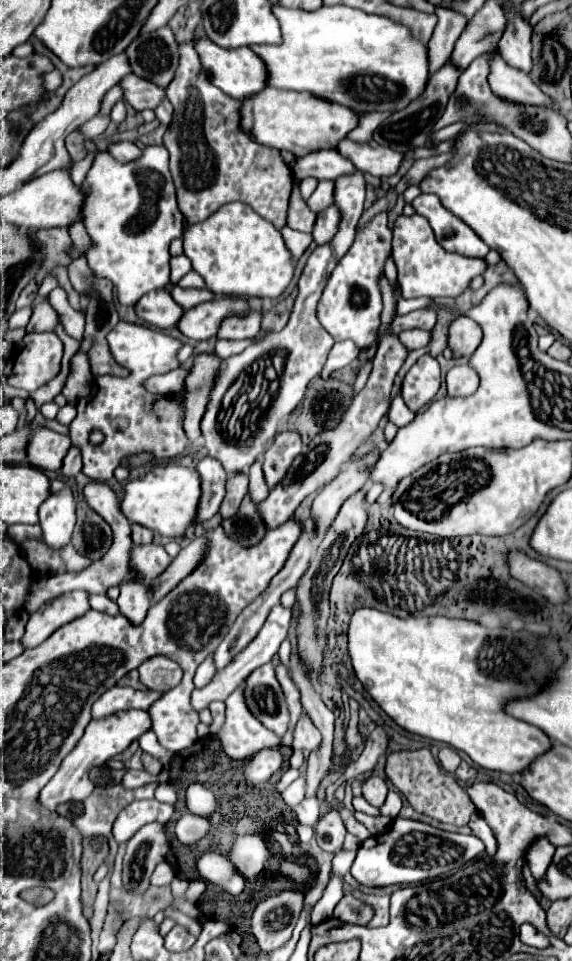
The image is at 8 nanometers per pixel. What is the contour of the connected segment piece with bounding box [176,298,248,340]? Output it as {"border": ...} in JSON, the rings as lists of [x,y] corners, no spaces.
{"border":[[[214,298],[210,302],[202,302],[190,310],[184,310],[182,320],[178,320],[178,330],[190,340],[208,340],[214,338],[220,322],[230,314],[244,314],[248,304],[244,300],[226,300]]]}

